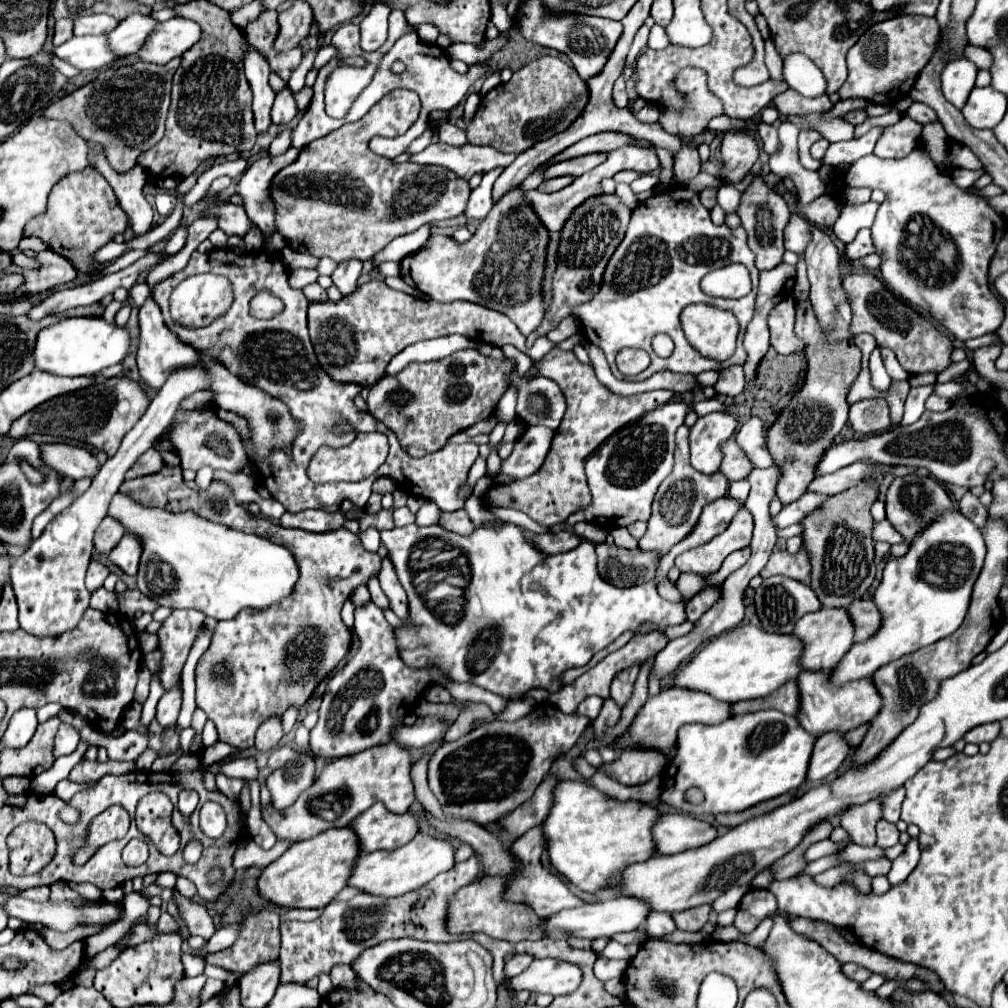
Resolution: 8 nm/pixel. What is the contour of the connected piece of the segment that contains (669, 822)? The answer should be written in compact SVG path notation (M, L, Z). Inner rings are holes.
M675 812L663 814L655 822L653 838L657 854L677 854L713 842L717 838L717 830L703 820Z

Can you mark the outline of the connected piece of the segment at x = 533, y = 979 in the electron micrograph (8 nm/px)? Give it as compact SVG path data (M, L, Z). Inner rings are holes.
M535 960L523 974L515 976L509 980L509 988L519 992L519 990L529 990L533 994L551 994L551 996L561 996L561 994L571 994L581 984L581 970L569 962L563 960Z

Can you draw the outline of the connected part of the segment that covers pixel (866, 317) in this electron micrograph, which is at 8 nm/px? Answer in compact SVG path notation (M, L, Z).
M847 274L843 278L843 288L847 290L847 300L851 306L851 324L849 324L849 332L861 334L861 332L869 332L871 336L875 336L877 344L881 348L891 348L897 354L899 364L909 372L909 374L921 374L921 372L941 372L945 370L951 360L951 352L953 352L953 344L951 340L939 332L927 318L923 318L921 314L917 314L911 306L907 306L905 302L897 300L879 278L871 276L871 274Z

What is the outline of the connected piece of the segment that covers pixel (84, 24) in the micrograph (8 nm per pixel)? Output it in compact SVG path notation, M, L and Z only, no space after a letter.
M93 14L93 16L83 16L75 20L73 34L75 36L87 36L87 34L109 34L119 22L111 18L109 14Z

